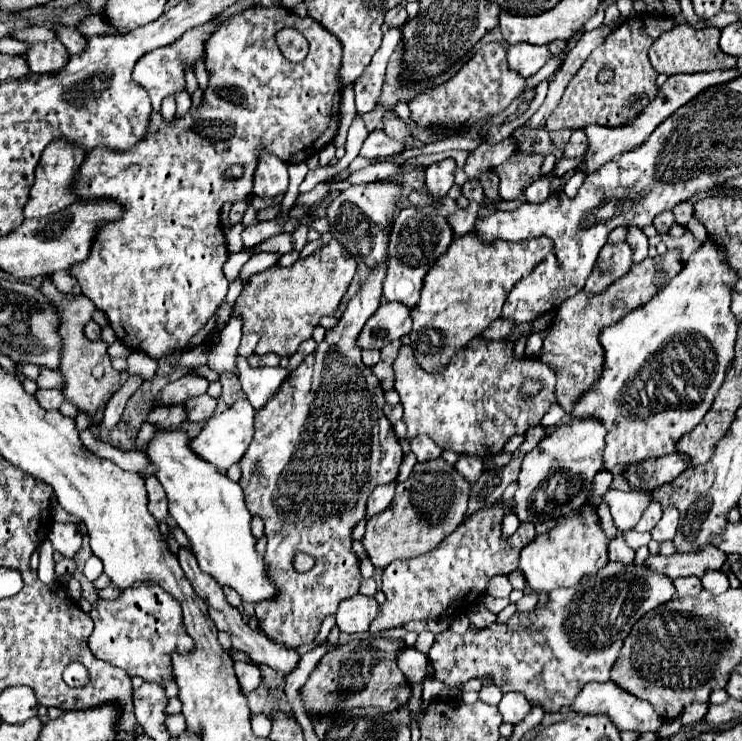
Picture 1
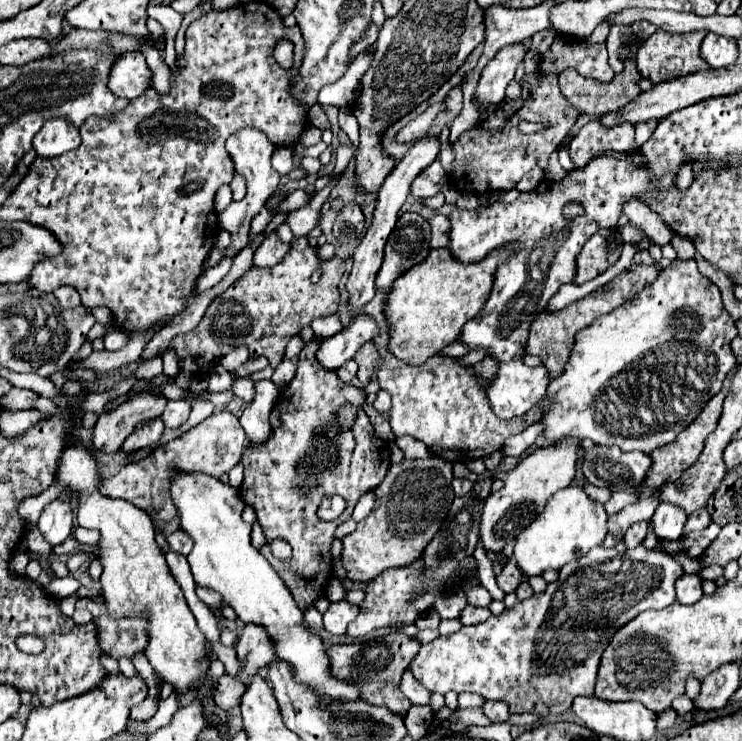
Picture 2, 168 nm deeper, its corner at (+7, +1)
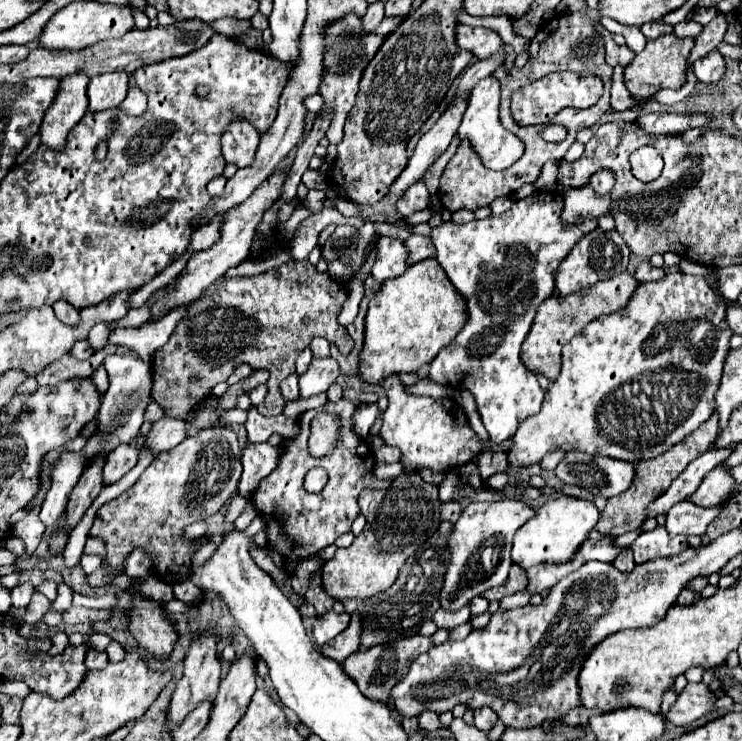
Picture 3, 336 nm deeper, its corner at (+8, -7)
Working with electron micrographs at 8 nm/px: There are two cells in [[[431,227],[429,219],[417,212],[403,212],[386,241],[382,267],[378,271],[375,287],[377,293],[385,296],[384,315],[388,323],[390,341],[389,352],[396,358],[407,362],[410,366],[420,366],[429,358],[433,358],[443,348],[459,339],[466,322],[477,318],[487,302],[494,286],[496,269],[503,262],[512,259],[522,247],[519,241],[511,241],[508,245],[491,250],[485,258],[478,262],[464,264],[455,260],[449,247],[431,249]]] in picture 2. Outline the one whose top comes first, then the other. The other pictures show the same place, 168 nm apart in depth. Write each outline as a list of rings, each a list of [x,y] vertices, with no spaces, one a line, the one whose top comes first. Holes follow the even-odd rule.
[[[417,212],[401,213],[385,244],[382,267],[378,271],[375,281],[377,293],[388,296],[393,289],[394,281],[398,281],[402,274],[413,269],[413,266],[416,266],[419,262],[426,261],[431,249],[430,240],[431,227],[429,219],[423,218]]]
[[[511,241],[491,250],[482,260],[468,264],[455,260],[449,247],[430,249],[426,261],[402,274],[398,281],[394,281],[389,295],[385,296],[389,352],[410,366],[420,366],[459,339],[466,322],[477,318],[484,308],[498,266],[512,259],[521,247],[519,241]]]

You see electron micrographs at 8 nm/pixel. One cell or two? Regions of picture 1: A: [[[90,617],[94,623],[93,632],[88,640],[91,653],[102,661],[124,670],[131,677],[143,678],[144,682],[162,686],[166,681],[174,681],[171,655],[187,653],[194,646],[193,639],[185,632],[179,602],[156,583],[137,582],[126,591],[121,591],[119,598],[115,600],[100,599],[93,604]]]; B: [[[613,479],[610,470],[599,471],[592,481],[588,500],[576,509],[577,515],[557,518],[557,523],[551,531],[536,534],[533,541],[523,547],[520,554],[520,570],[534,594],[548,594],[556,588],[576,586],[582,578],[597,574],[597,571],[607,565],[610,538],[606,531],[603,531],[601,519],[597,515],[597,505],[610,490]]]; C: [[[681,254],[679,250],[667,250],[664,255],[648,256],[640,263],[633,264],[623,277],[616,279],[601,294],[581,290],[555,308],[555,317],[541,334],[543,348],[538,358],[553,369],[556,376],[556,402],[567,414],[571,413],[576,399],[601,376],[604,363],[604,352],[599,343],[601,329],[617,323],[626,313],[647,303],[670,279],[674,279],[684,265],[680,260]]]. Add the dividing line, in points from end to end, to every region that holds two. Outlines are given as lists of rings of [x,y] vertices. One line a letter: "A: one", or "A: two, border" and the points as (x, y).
A: one
B: one
C: one

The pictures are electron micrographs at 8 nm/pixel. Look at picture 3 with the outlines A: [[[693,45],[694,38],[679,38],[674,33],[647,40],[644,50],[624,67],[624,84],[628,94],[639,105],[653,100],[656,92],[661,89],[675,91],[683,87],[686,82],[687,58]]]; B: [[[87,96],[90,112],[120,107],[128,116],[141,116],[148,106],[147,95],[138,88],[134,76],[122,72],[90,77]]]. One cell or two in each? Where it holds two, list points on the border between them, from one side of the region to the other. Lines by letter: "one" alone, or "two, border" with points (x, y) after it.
A: one
B: two, border (130, 75), (127, 79), (126, 95), (119, 106)

